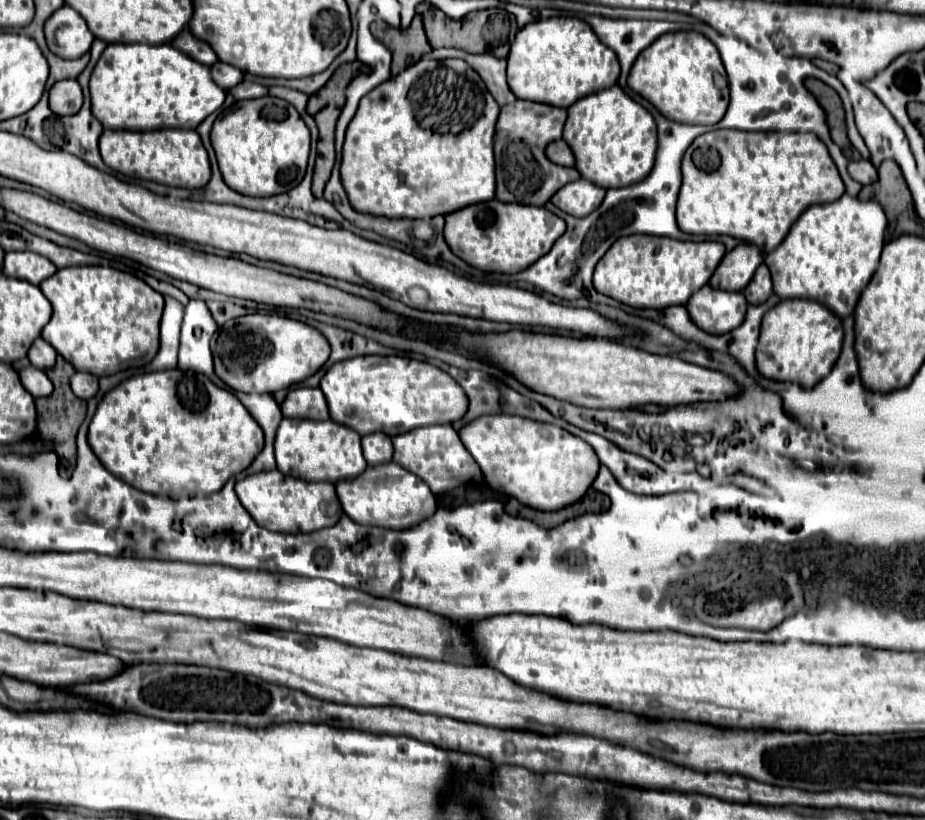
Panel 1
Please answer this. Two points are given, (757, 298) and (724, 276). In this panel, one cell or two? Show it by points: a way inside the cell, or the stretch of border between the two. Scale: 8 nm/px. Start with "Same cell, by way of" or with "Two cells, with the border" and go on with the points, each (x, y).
Two cells, with the border (743, 291), (744, 288), (748, 287), (750, 280), (752, 280), (752, 278), (755, 276), (756, 270), (764, 263)

